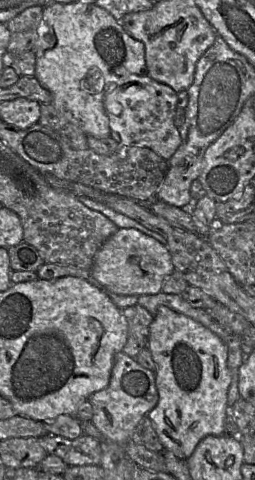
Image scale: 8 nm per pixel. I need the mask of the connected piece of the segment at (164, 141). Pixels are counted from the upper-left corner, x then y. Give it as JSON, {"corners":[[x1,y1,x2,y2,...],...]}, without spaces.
{"corners":[[132,74,118,85,113,85,103,77,103,88,97,93,103,93,104,99,115,100,122,106,120,115,108,115,110,137,117,141,117,148,123,145,137,145,151,149,165,160,171,158,181,144,180,132,175,126,178,94,174,89,156,81,148,74]]}

